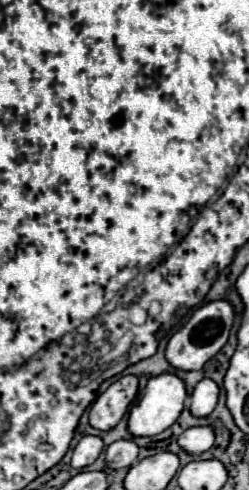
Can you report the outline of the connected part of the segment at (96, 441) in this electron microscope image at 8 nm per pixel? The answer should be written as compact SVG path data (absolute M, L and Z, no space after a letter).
M84 436L78 446L74 448L74 454L72 454L72 468L84 468L84 466L90 466L98 456L100 452L104 450L104 444L98 436Z

